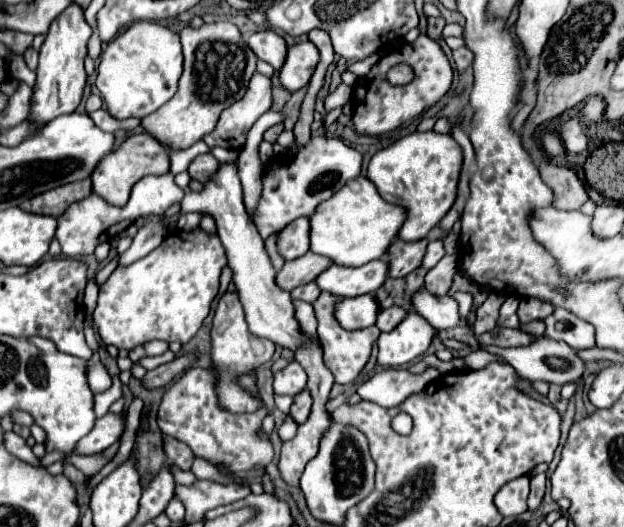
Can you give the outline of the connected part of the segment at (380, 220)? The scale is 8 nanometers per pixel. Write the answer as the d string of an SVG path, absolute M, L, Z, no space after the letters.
M358 176L356 180L344 184L336 196L324 200L316 212L312 212L310 252L326 256L340 266L362 266L368 260L378 260L386 254L388 246L398 236L404 218L404 208L384 202L366 176Z

